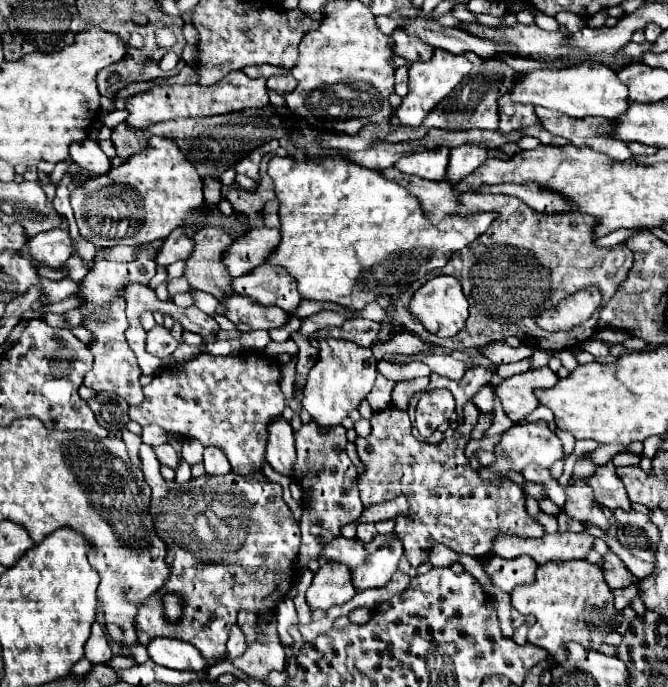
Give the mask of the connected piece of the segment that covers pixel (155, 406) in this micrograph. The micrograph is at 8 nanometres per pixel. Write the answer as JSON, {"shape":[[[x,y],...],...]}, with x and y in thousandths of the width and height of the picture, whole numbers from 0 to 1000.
{"shape":[[[301,514],[280,528],[253,528],[247,537],[229,552],[226,560],[214,563],[217,581],[211,590],[193,595],[193,607],[208,619],[238,619],[250,630],[265,630],[283,639],[295,639],[304,651],[322,648],[337,656],[352,689],[376,691],[394,683],[397,674],[397,619],[409,613],[409,607],[421,607],[430,592],[427,575],[418,557],[418,534],[397,517],[343,517],[322,520],[313,514]]]}

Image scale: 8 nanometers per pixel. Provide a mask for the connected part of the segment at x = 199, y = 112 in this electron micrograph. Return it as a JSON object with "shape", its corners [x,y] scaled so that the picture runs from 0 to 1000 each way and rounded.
{"shape":[[[346,103],[340,115],[322,121],[322,124],[235,124],[217,135],[208,135],[187,147],[187,159],[193,162],[190,182],[202,188],[220,188],[223,182],[235,176],[250,173],[268,173],[268,170],[307,170],[307,167],[328,167],[328,164],[346,164],[346,162],[364,162],[373,156],[400,156],[400,127],[397,115],[385,112],[376,115],[364,103]]]}

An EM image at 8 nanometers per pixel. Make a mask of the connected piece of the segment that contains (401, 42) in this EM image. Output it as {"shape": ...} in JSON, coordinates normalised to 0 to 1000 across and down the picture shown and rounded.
{"shape":[[[588,45],[585,48],[585,54],[588,54],[588,77],[591,80],[597,80],[597,83],[603,83],[603,86],[609,86],[609,89],[624,89],[624,86],[618,86],[618,83],[624,83],[624,68],[621,68],[621,57],[615,57],[615,54],[609,54],[606,48],[600,48],[600,45]]]}

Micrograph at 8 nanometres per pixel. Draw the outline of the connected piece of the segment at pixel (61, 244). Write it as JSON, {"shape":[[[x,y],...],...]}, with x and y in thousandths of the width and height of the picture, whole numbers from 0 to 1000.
{"shape":[[[88,316],[91,330],[82,330],[70,339],[58,339],[43,348],[46,377],[52,383],[67,383],[73,389],[91,392],[91,386],[109,368],[106,348],[103,348],[103,325],[100,316]]]}

